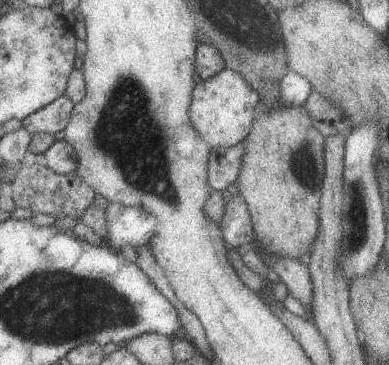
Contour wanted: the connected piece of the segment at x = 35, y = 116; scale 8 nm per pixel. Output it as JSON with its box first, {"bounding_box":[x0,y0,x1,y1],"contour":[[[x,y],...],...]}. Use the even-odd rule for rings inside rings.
{"bounding_box":[22,93,75,135],"contour":[[[66,93],[54,103],[26,117],[22,121],[22,127],[26,128],[26,131],[32,135],[37,133],[56,135],[56,133],[64,131],[71,124],[72,116],[75,112],[75,104]]]}

